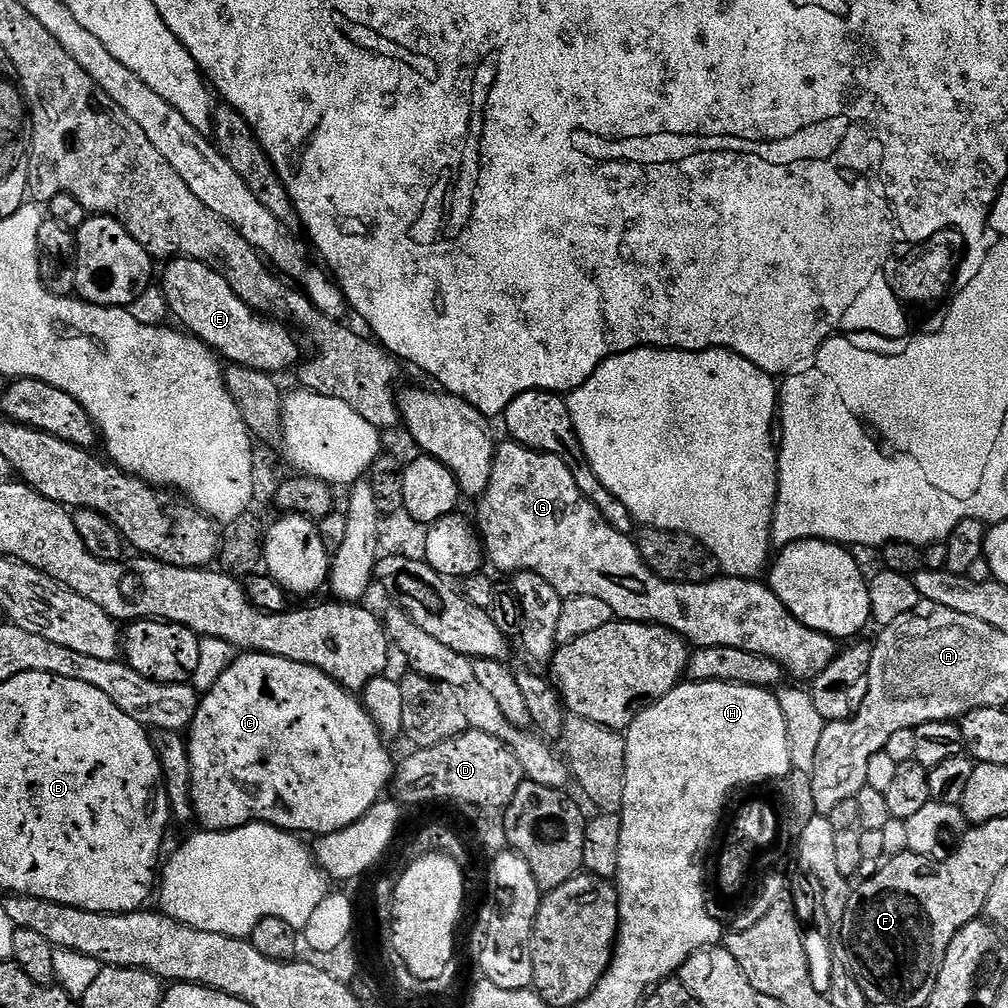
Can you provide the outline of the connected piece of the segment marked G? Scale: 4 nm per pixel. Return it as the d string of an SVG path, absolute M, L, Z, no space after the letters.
M515 442L497 443L496 456L492 459L492 473L490 474L490 486L484 492L484 495L479 497L478 504L480 509L476 512L475 523L478 525L479 536L483 540L483 548L487 559L492 562L493 566L500 572L508 572L507 574L515 574L518 572L533 572L534 574L542 574L542 578L546 578L546 582L550 582L550 586L554 586L554 590L558 590L558 594L565 598L570 596L589 596L590 598L602 598L602 602L606 602L606 606L610 606L613 617L622 620L633 620L639 624L661 624L662 627L670 629L672 632L678 633L684 637L689 645L696 648L709 648L710 646L734 646L738 650L750 650L750 654L762 654L766 658L770 658L774 662L778 662L784 667L785 673L789 677L792 676L793 681L811 682L816 679L818 674L822 674L822 670L826 670L826 666L830 666L830 662L838 655L837 641L831 636L815 632L807 628L802 622L798 622L798 618L794 618L790 614L790 610L786 610L786 606L782 606L779 598L773 594L772 589L767 583L761 582L756 578L745 578L743 576L730 576L727 574L721 575L719 578L706 582L705 584L671 584L668 580L658 578L653 574L648 567L645 566L640 552L636 548L636 541L631 535L614 530L602 518L602 514L590 503L582 494L582 490L578 490L578 486L574 482L574 474L570 474L570 470L566 466L566 462L562 462L558 458L554 458L545 452L535 452L532 448L523 448L521 444Z

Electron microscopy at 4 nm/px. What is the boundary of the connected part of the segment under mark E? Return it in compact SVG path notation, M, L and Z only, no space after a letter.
M189 256L172 258L165 264L168 265L164 268L162 287L166 294L169 313L175 319L177 316L191 335L207 348L211 348L229 365L277 374L276 372L284 372L287 368L295 369L301 363L302 355L300 356L300 344L296 341L297 333L287 324L282 324L279 320L270 320L256 313L250 306L246 306L246 302L242 302L242 298L238 298L238 294L230 290L230 282L226 282L226 278L222 278L222 274L218 274L210 265L191 260Z

